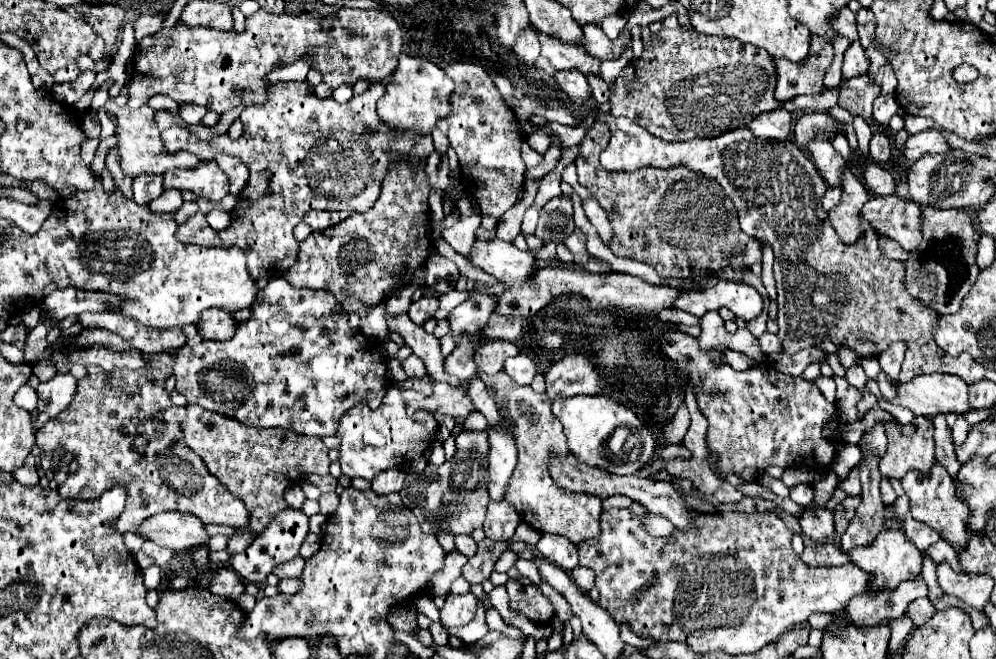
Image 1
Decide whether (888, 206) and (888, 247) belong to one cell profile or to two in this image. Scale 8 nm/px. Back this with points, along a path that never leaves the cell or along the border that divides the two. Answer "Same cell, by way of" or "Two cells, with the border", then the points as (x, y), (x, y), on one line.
Two cells, with the border (879, 235), (884, 235), (885, 237), (893, 238), (904, 250), (909, 251)

